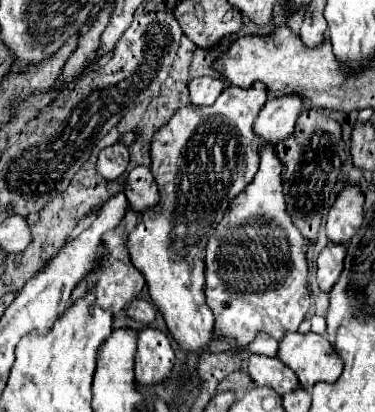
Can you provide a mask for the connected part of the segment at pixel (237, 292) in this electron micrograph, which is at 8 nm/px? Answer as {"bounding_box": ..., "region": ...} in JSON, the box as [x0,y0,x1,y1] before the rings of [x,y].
{"bounding_box":[204,143,310,347],"region":[[[264,143],[260,147],[260,169],[258,173],[254,175],[252,183],[248,185],[248,189],[244,189],[244,193],[240,193],[240,197],[236,197],[236,201],[232,201],[232,205],[226,209],[226,215],[224,219],[218,223],[216,227],[216,233],[208,239],[208,245],[206,245],[206,257],[204,257],[204,275],[206,275],[206,283],[204,283],[204,295],[206,295],[206,305],[212,309],[214,317],[216,317],[216,323],[214,323],[214,337],[216,339],[224,339],[224,341],[236,341],[238,345],[246,347],[250,345],[258,333],[268,333],[270,337],[274,337],[276,341],[280,341],[288,331],[298,331],[298,325],[304,321],[308,309],[310,309],[310,293],[308,293],[308,259],[306,259],[306,253],[308,253],[308,239],[302,237],[302,233],[294,227],[292,223],[292,217],[290,213],[286,211],[286,203],[284,203],[284,193],[282,193],[282,163],[274,151],[274,145],[272,143]]]}

